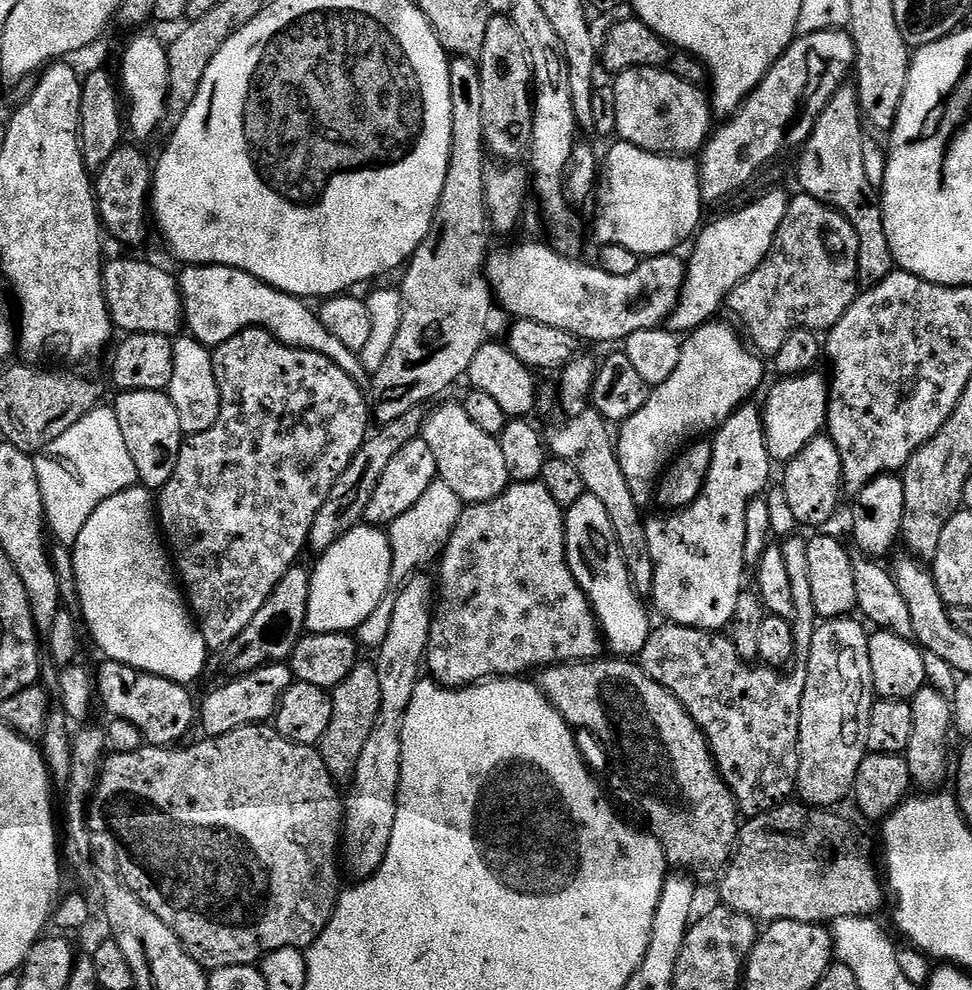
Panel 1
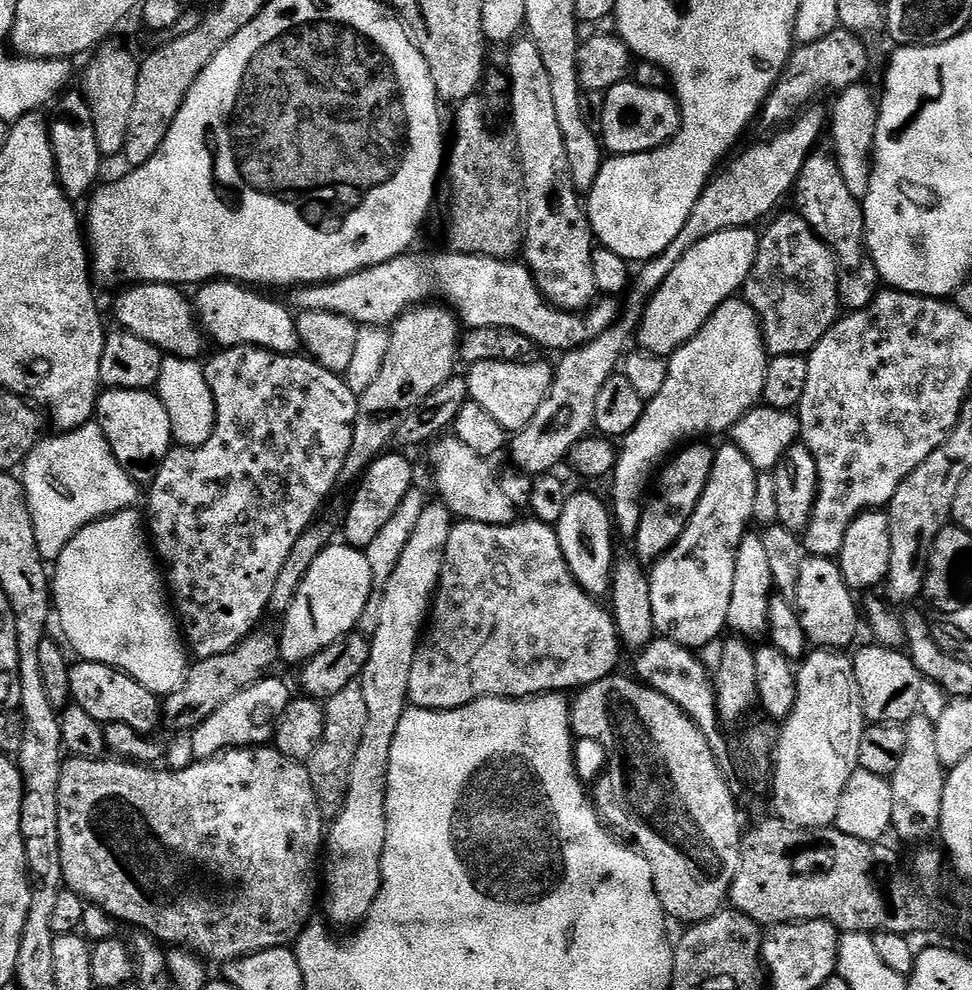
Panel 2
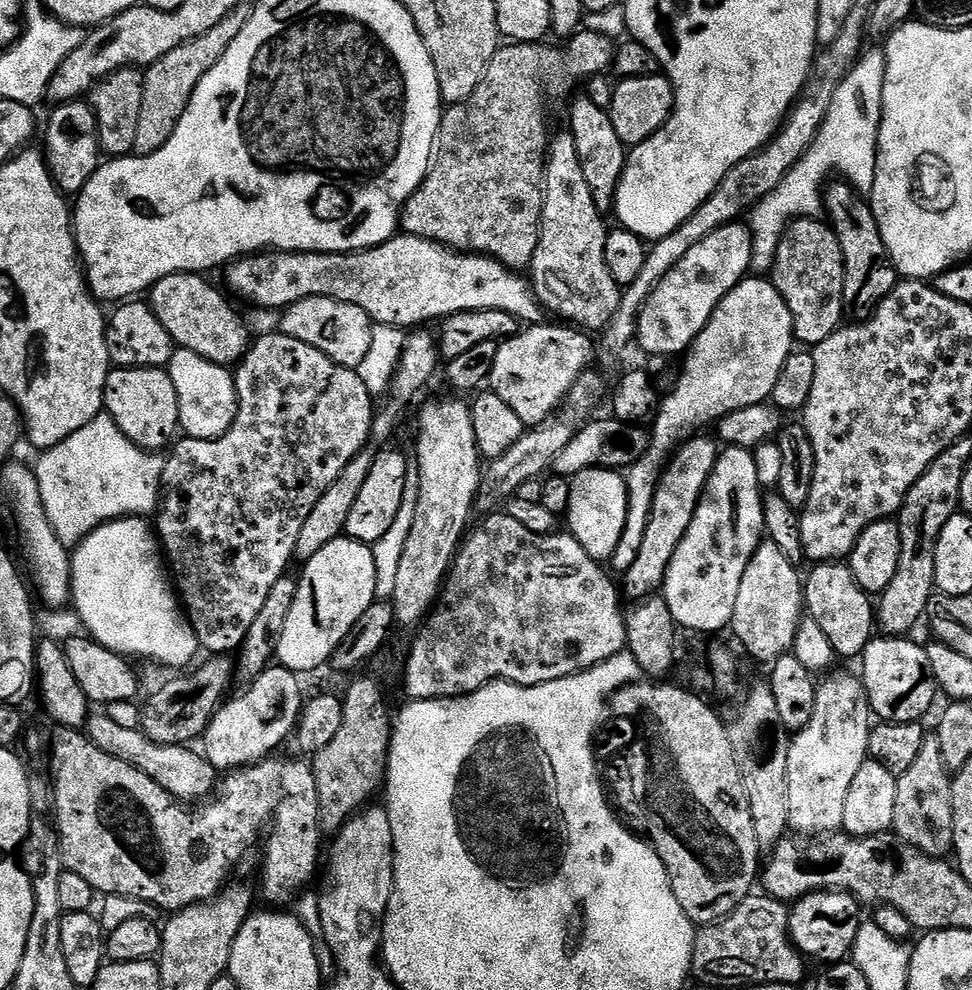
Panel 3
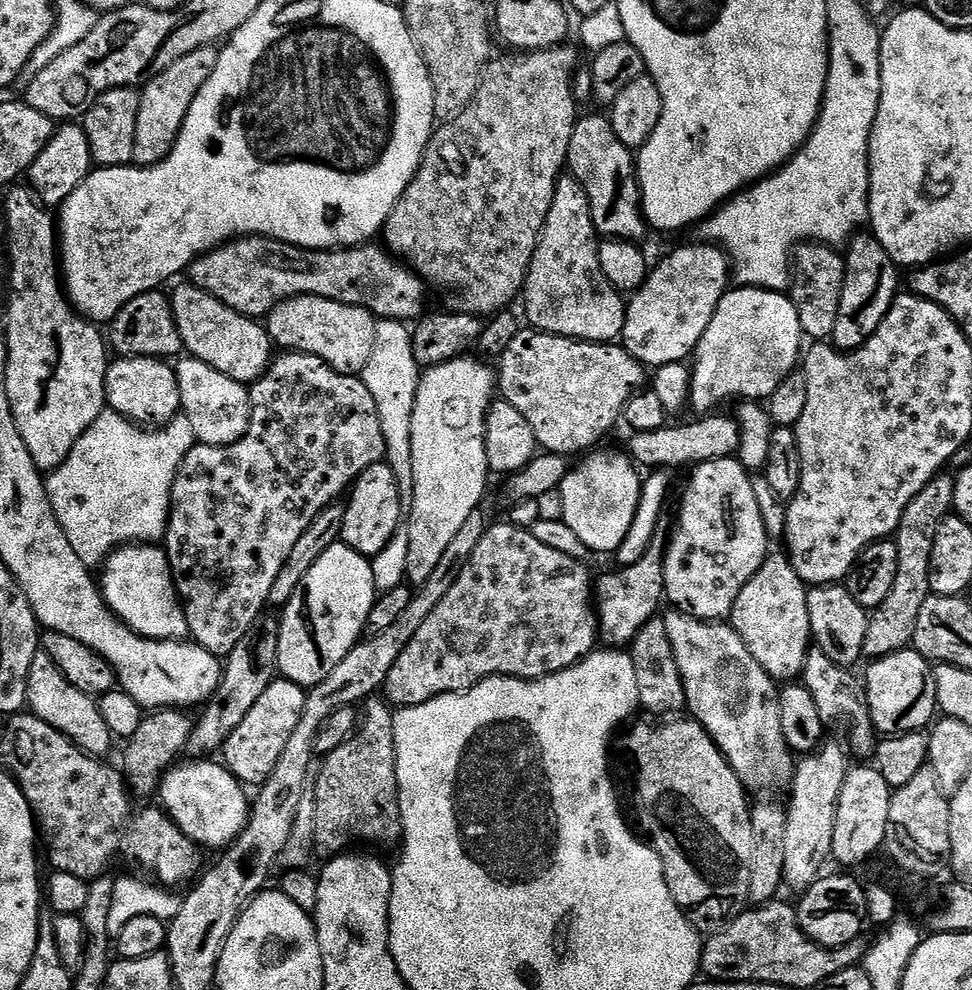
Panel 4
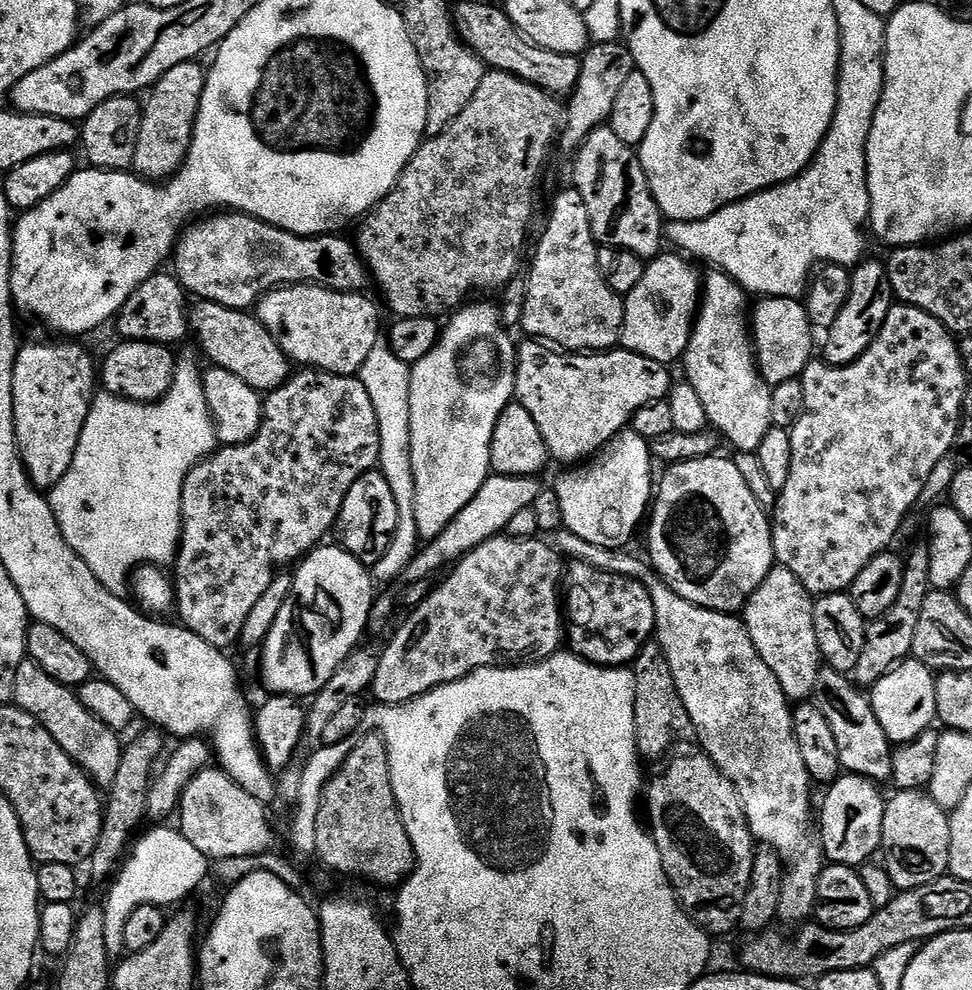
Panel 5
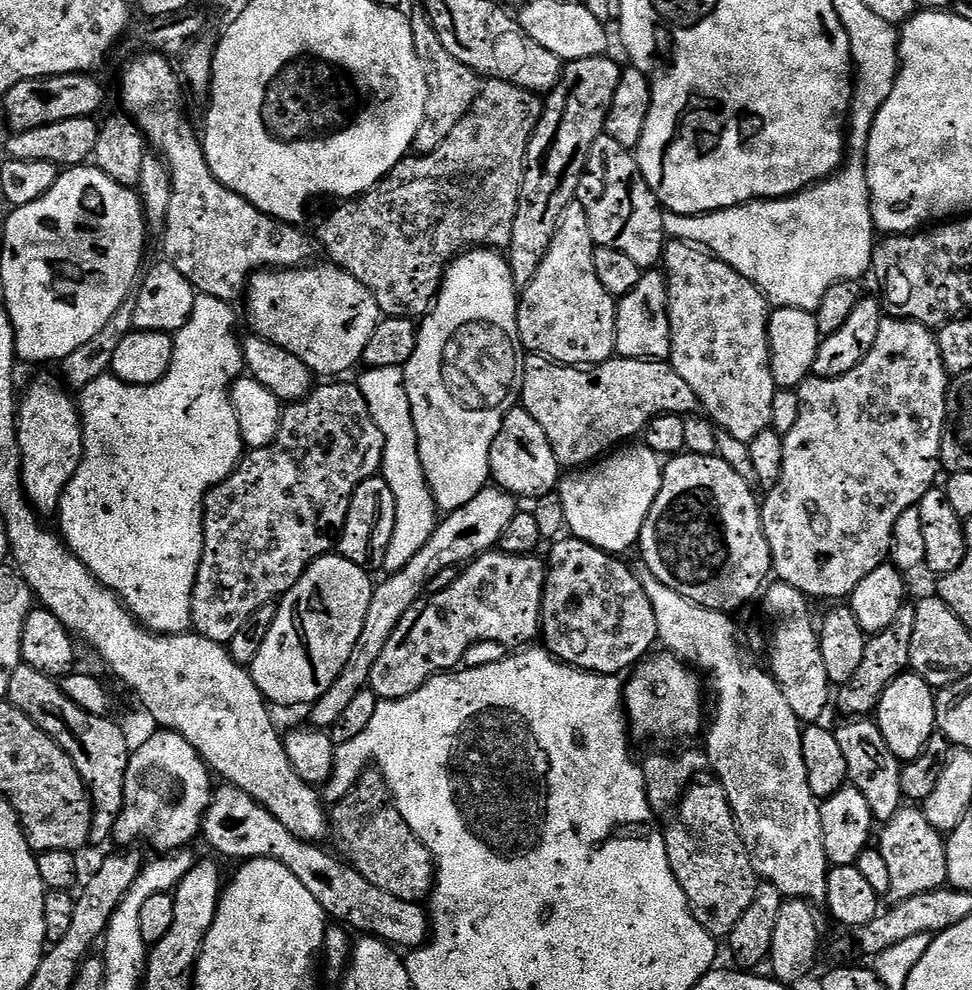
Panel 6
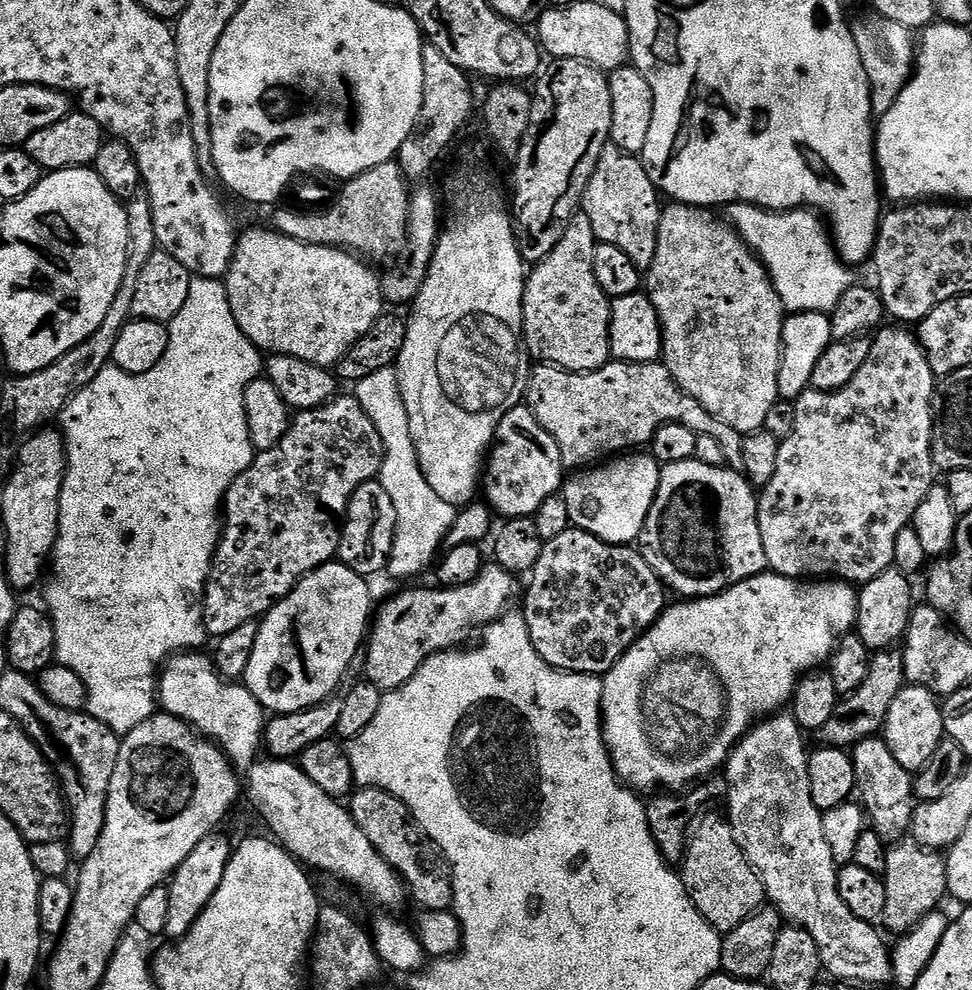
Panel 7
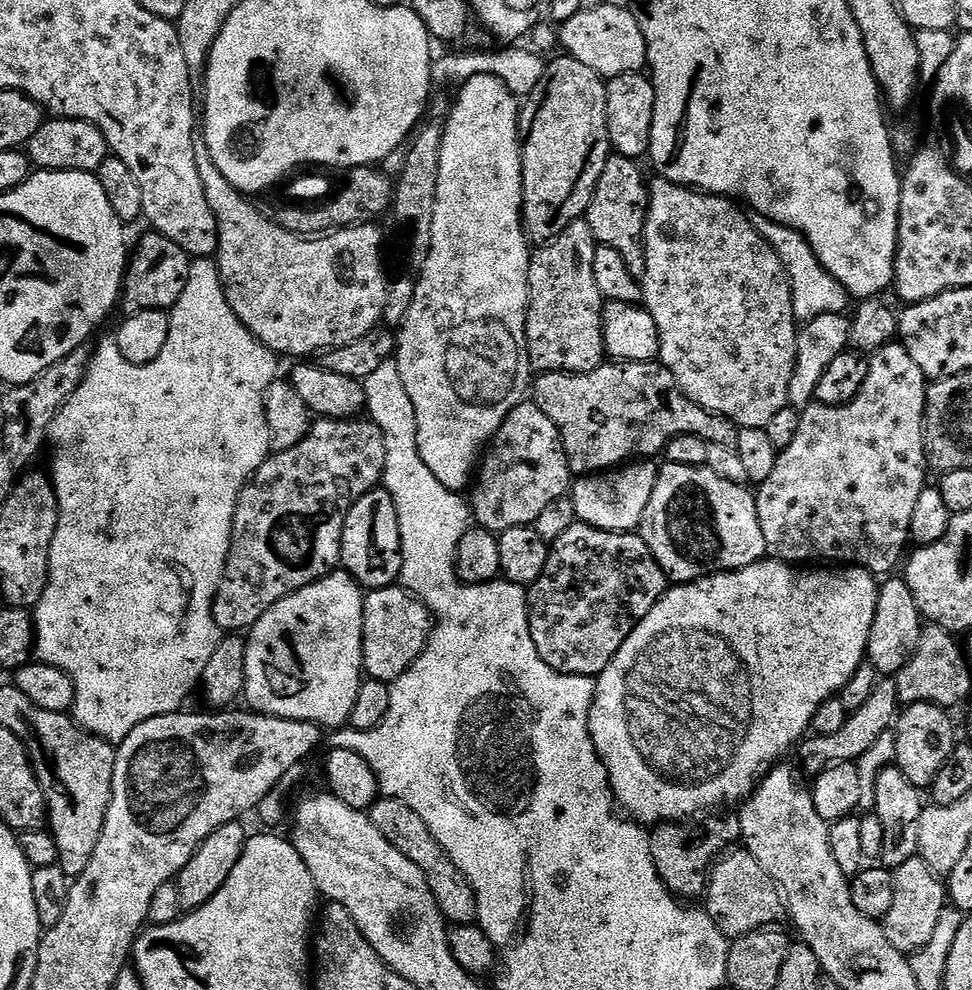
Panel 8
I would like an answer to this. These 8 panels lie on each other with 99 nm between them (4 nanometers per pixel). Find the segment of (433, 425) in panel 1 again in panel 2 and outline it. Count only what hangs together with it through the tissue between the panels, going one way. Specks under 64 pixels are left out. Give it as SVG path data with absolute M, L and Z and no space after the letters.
M455 434L445 435L435 441L436 484L440 487L443 503L457 517L481 520L487 524L507 524L517 519L518 512L512 505L512 496L496 477L496 468L489 457L475 452Z

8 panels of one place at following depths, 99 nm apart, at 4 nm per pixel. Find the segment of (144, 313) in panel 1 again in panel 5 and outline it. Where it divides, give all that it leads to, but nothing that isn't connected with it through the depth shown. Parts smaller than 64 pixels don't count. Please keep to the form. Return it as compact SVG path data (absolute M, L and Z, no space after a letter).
M207 302L195 306L197 308L190 312L190 332L193 337L196 335L201 350L212 359L215 367L230 370L230 374L242 378L246 386L261 394L278 390L293 375L293 365L282 346L274 342L270 330L266 330L251 311Z

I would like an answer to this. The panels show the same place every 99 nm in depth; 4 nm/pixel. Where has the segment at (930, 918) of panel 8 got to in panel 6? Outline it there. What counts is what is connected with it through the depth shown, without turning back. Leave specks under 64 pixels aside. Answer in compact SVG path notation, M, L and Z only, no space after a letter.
M901 806L898 814L879 829L878 849L890 870L890 888L887 895L899 902L918 894L933 892L948 884L948 849L945 837L930 822L920 806Z

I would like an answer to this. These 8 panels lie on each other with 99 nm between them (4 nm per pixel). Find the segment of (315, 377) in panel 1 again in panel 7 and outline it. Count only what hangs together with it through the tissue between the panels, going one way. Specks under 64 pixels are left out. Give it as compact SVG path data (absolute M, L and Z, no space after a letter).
M344 394L337 395L336 399L328 401L320 408L311 408L305 412L296 412L291 417L286 434L278 446L270 450L259 453L252 464L230 486L230 490L224 496L222 505L222 531L220 541L216 543L216 553L212 556L212 565L208 581L204 584L204 631L209 637L219 638L230 634L230 630L238 630L238 626L246 626L253 622L259 621L267 616L272 607L276 605L277 600L284 599L309 572L315 568L321 568L324 564L331 564L337 559L340 550L340 533L344 522L344 516L350 506L350 498L366 482L377 479L380 474L380 467L384 461L384 443L366 410L357 402L355 395Z

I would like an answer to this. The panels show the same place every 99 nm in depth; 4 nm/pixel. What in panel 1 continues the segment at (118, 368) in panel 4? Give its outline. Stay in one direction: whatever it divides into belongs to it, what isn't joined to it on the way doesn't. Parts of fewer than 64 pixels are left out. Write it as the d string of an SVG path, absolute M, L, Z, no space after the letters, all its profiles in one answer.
M124 390L119 395L114 411L122 438L126 438L126 450L130 450L130 458L134 458L137 481L149 490L162 489L178 466L178 454L186 439L178 410L174 410L174 402L167 391Z

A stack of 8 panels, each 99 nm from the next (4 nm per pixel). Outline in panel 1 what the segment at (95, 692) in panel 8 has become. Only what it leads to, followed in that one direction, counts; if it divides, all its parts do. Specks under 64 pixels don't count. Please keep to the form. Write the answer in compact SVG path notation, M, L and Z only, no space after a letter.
M104 407L93 408L90 414L70 426L62 438L54 438L54 442L35 457L46 528L60 546L75 545L82 526L86 526L86 518L90 518L106 498L137 483L134 458L130 458L130 450L126 450L126 438L122 438L116 413L111 407Z

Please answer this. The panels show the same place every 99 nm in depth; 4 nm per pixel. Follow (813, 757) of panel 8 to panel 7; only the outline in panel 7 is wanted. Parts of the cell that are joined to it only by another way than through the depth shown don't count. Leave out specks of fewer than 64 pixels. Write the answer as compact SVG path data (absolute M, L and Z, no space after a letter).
M893 646L885 651L875 653L870 659L870 670L866 670L866 679L858 690L843 697L836 705L834 714L830 714L826 726L818 733L819 743L826 748L851 749L864 739L875 737L883 729L886 714L894 698L906 686L904 678L904 654L899 647Z

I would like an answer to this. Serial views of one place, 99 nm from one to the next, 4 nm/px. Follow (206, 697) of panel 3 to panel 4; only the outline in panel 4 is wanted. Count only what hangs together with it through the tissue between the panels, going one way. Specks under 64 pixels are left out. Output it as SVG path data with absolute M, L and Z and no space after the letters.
M179 707L158 708L143 717L138 730L126 740L122 775L133 797L155 797L160 791L162 774L181 759L186 742L192 733L193 717Z

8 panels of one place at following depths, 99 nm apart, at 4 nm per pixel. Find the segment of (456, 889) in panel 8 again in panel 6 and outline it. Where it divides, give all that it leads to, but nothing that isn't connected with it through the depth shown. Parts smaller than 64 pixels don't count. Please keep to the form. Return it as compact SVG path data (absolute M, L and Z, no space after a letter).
M365 770L355 784L331 805L330 832L333 837L336 835L341 848L339 851L346 857L347 863L356 868L362 878L376 884L378 890L390 890L394 898L402 898L406 902L424 902L431 897L436 882L436 861L428 847L414 834L414 830L410 830L393 800L392 793L384 783L384 773L379 770Z

